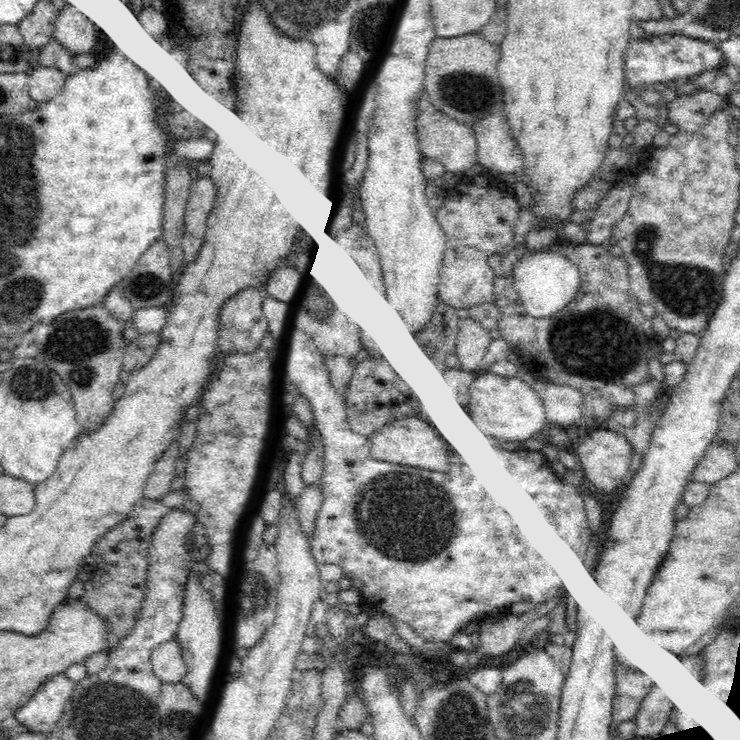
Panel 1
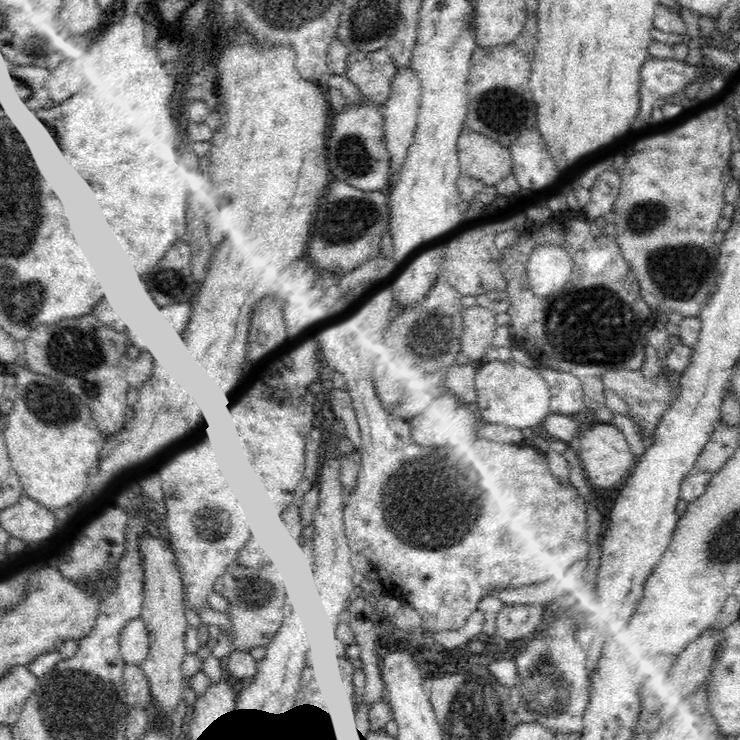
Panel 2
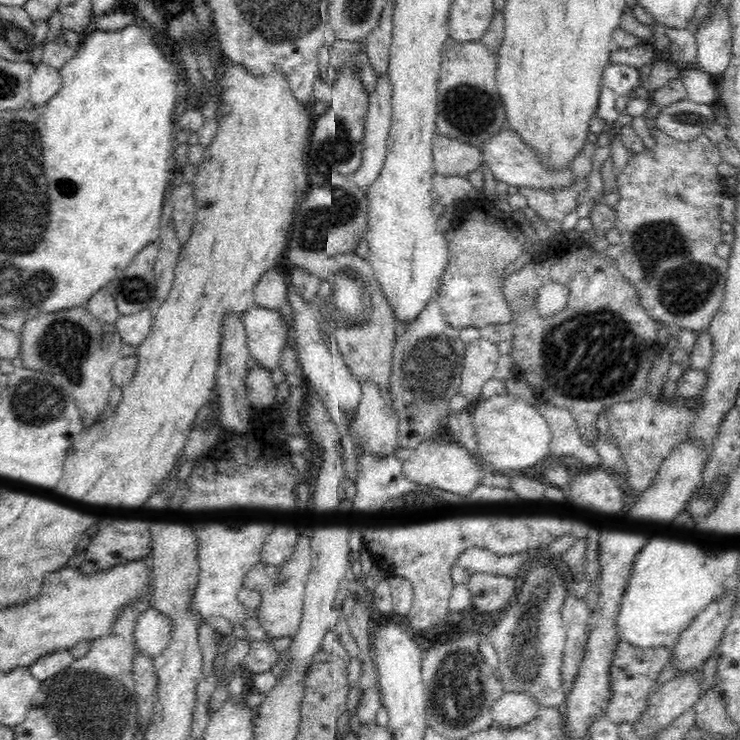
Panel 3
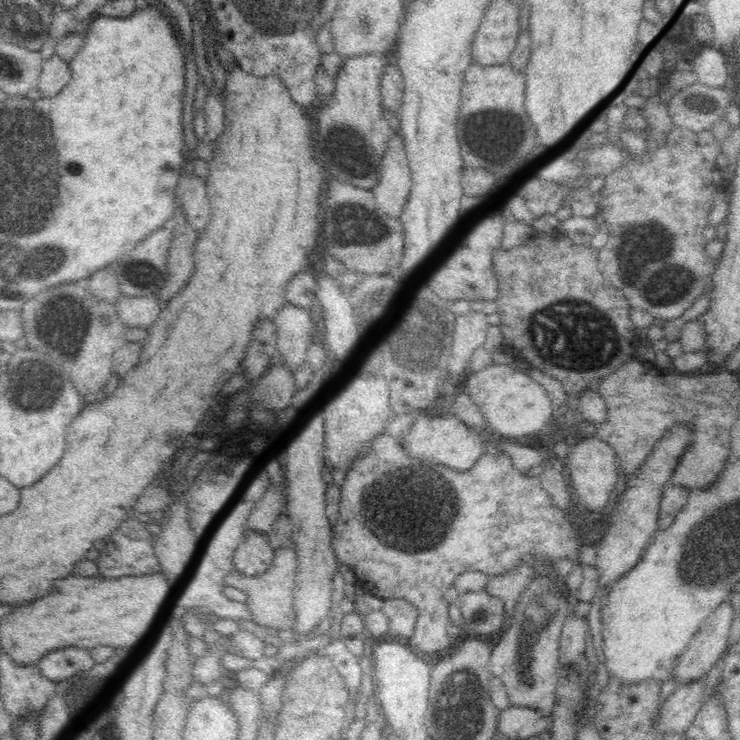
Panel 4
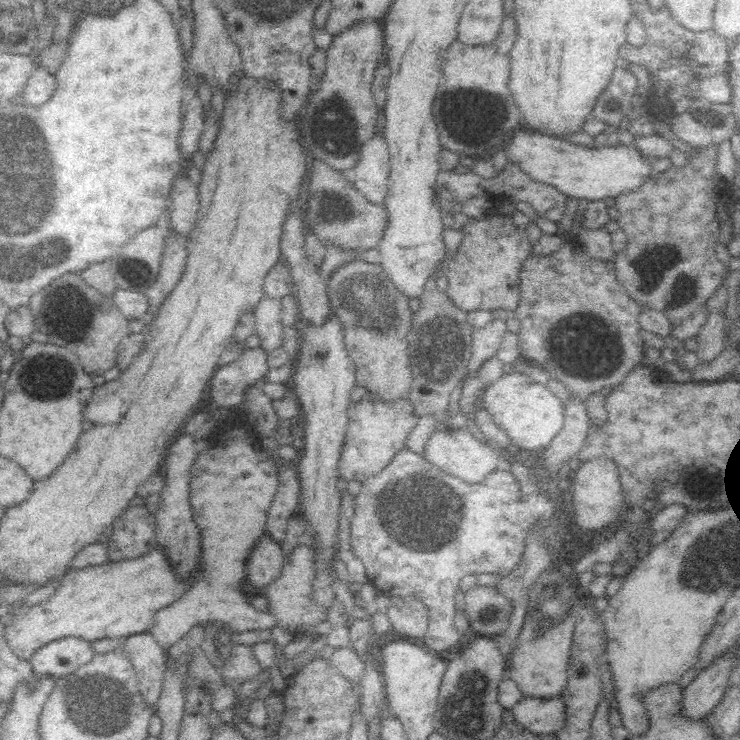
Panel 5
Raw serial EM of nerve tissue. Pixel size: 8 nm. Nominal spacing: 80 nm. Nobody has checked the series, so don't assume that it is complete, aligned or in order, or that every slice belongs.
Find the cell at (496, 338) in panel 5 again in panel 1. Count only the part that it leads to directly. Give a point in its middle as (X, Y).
(474, 340)

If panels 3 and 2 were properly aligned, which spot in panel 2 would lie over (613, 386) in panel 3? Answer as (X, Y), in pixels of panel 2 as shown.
(610, 353)

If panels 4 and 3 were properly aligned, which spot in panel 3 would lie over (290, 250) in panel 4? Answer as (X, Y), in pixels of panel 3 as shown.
(260, 255)

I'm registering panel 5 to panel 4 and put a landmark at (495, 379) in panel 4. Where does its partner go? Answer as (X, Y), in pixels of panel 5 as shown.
(508, 391)

